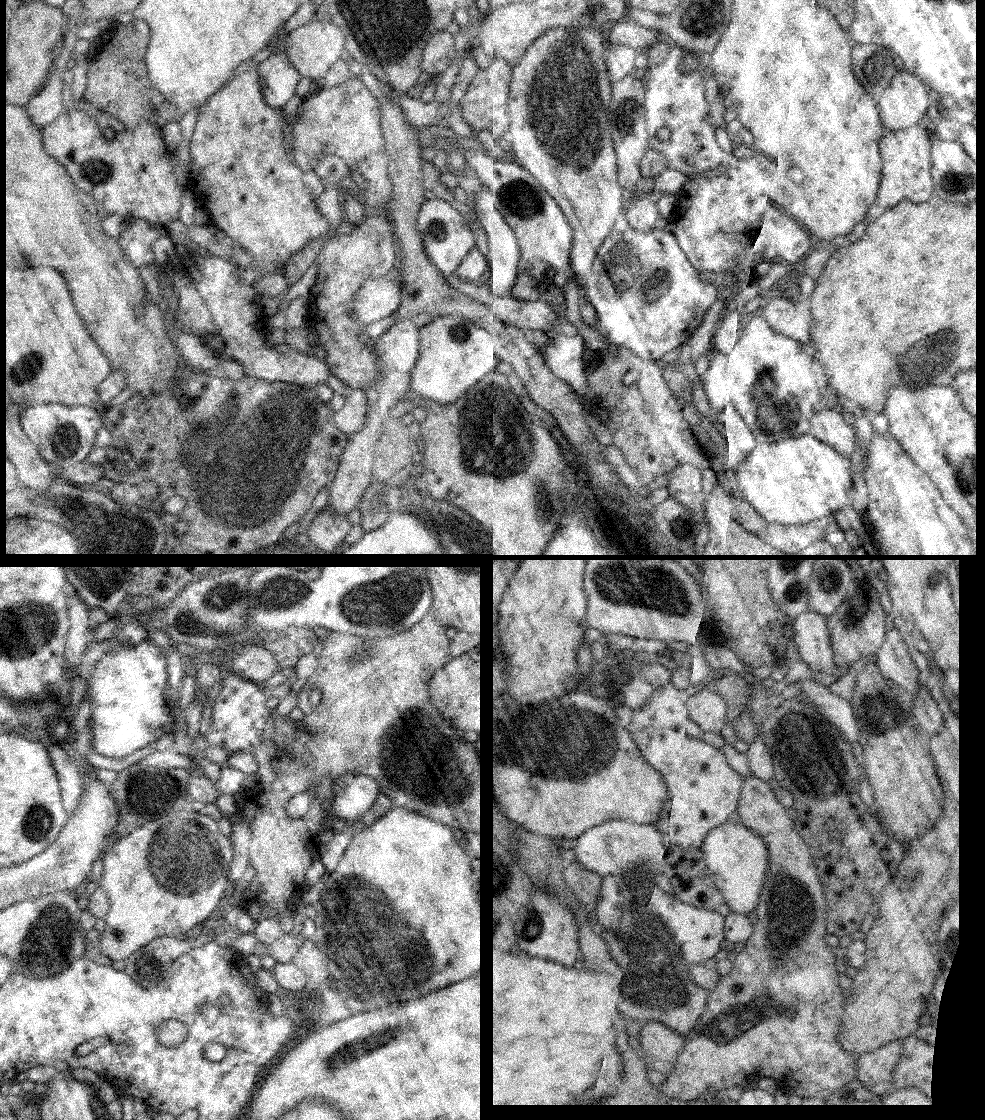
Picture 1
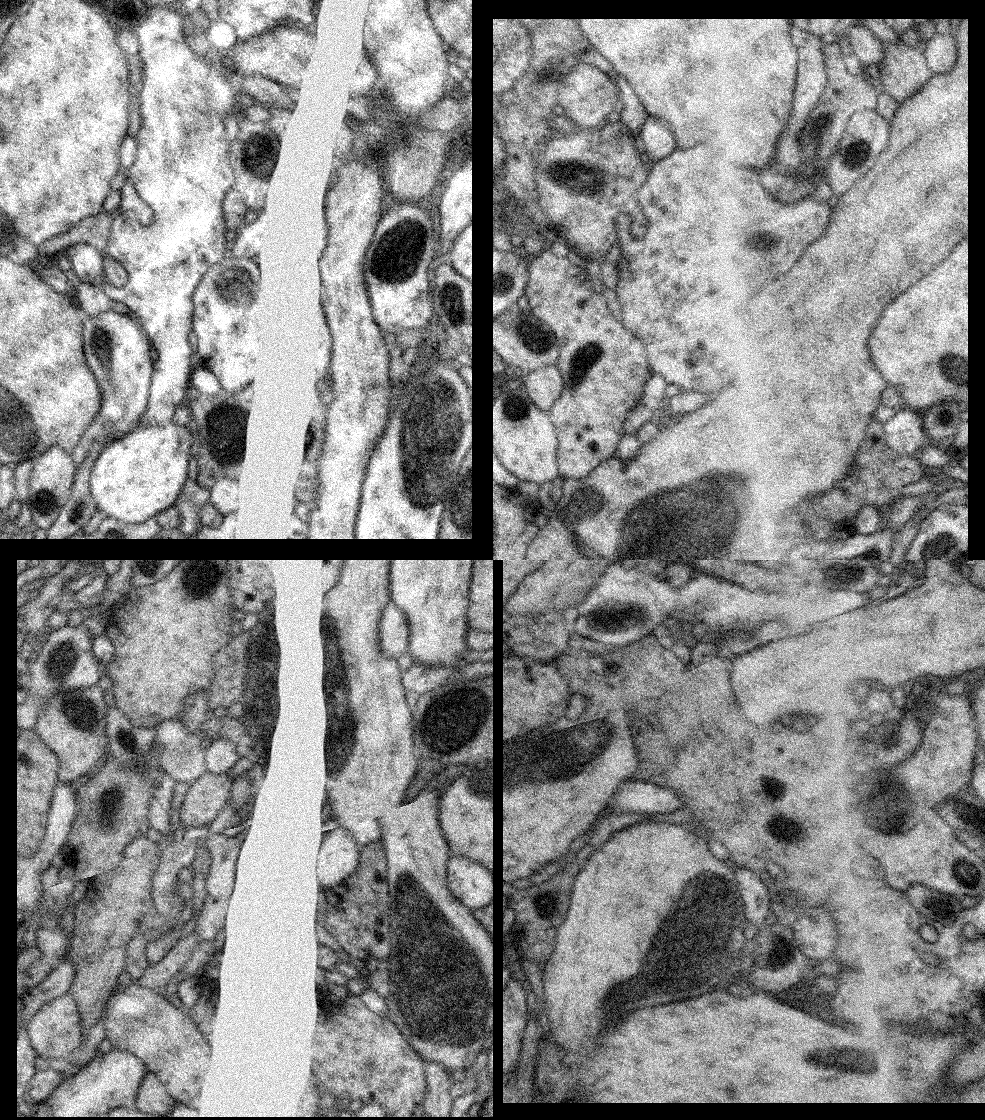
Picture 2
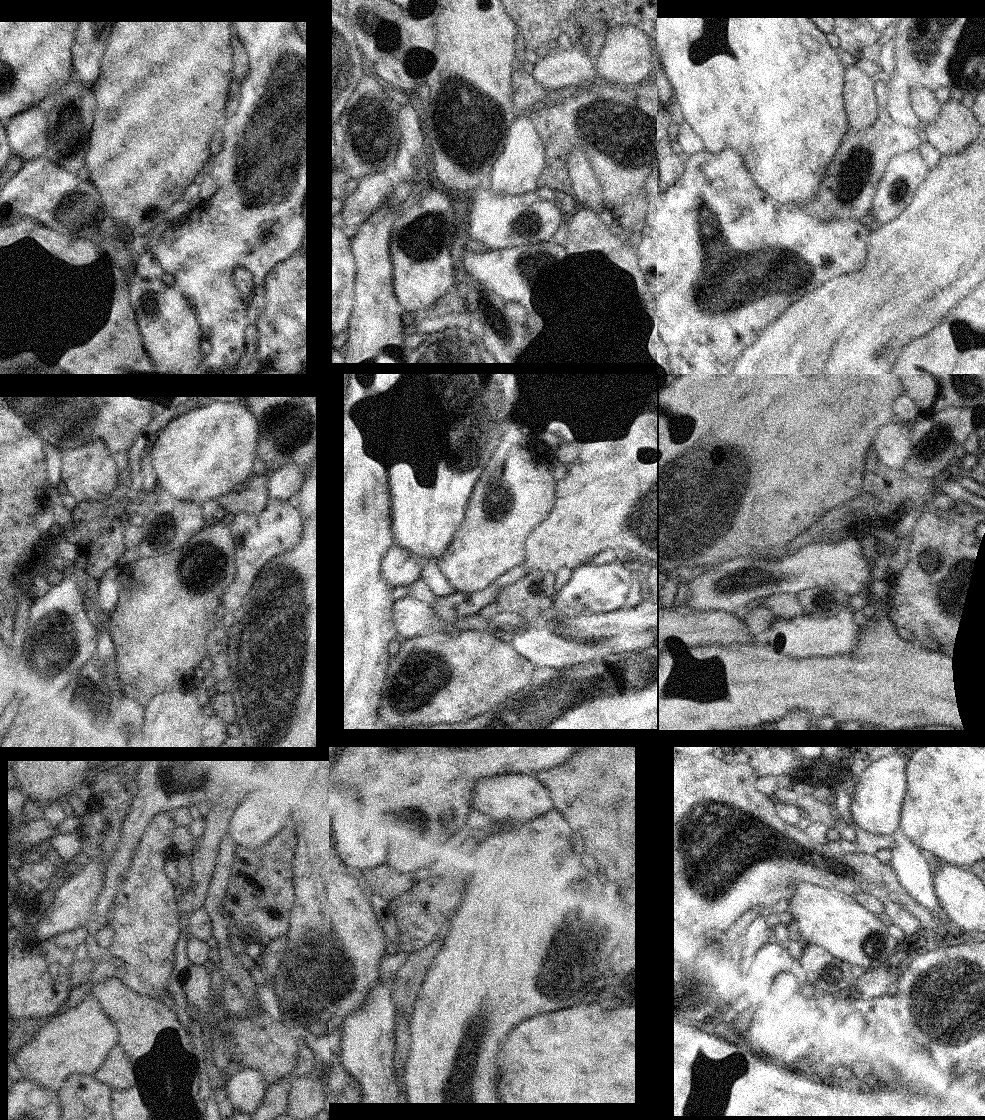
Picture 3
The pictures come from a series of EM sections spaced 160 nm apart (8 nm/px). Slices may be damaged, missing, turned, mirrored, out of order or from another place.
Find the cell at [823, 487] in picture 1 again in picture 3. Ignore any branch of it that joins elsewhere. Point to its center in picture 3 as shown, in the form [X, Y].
[200, 456]

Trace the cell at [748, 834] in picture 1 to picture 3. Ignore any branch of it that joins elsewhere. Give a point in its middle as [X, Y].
[261, 818]

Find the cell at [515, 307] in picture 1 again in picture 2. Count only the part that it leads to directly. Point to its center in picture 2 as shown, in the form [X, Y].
[604, 366]

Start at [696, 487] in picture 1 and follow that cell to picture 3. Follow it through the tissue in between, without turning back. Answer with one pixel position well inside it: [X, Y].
[284, 485]

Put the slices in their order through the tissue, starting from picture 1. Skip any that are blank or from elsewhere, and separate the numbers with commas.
1, 2, 3

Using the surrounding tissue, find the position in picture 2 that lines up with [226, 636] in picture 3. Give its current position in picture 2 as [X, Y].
[229, 658]

